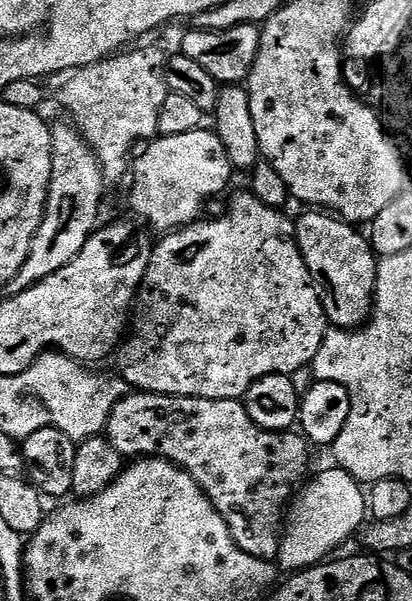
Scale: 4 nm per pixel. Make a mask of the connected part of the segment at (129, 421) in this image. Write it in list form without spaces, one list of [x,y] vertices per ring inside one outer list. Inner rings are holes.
[[[134,391],[132,394],[125,395],[117,403],[115,410],[111,410],[107,439],[111,442],[111,446],[115,446],[115,450],[119,450],[122,458],[160,458],[170,460],[172,464],[178,464],[184,472],[191,474],[191,478],[195,478],[195,482],[199,482],[199,486],[205,491],[207,498],[215,506],[215,510],[219,510],[223,522],[227,522],[235,542],[244,552],[260,560],[276,561],[279,554],[279,546],[281,545],[283,521],[286,519],[287,509],[295,493],[302,487],[303,481],[306,479],[305,471],[309,468],[311,445],[304,436],[293,430],[288,432],[268,432],[263,430],[255,422],[251,422],[251,414],[247,414],[247,410],[241,400],[208,400],[207,398],[191,398],[190,396],[157,396],[154,392]]]

